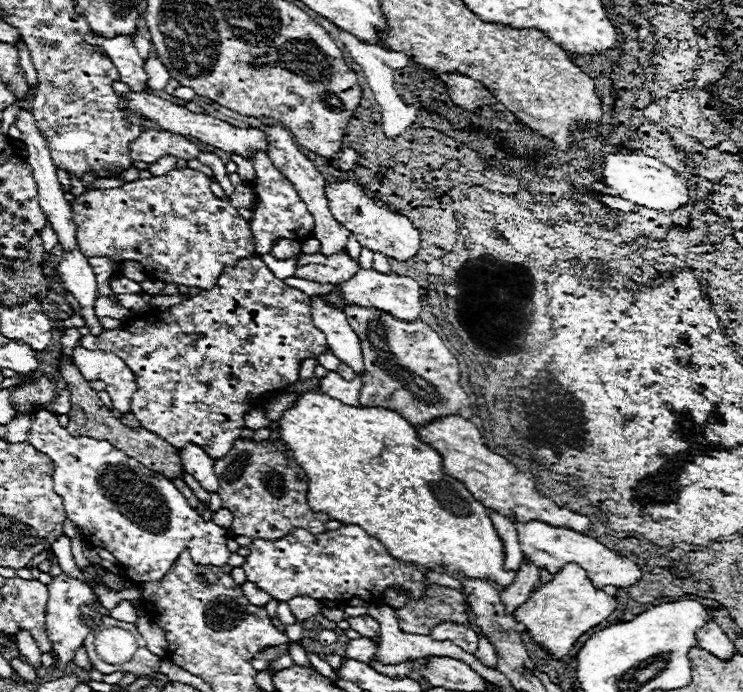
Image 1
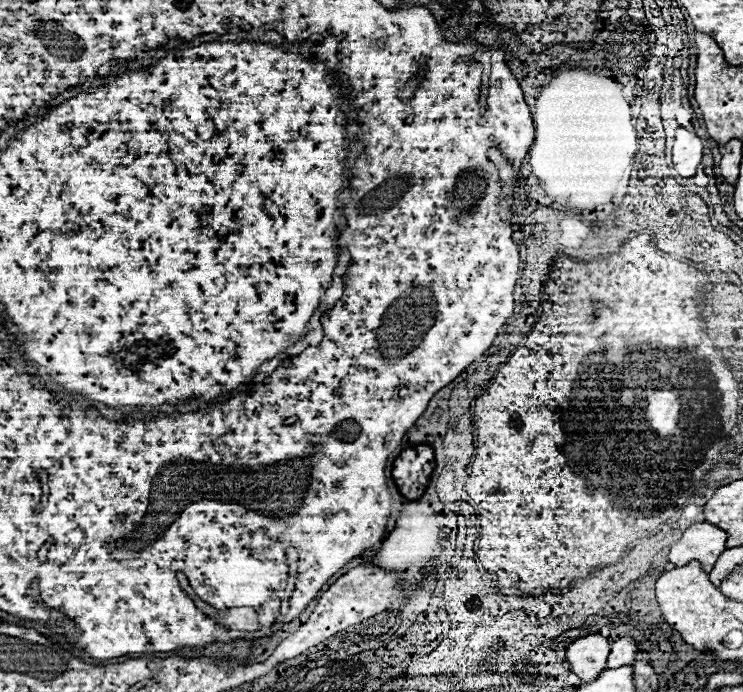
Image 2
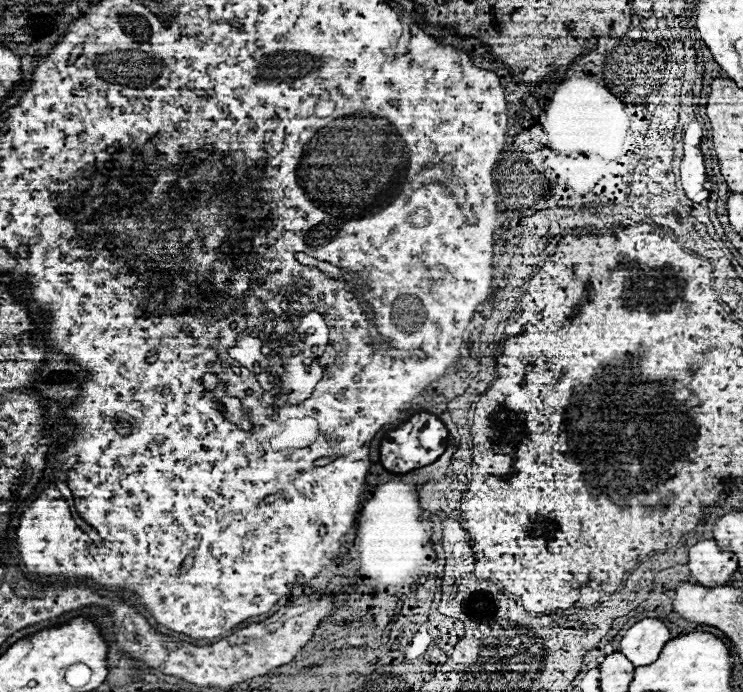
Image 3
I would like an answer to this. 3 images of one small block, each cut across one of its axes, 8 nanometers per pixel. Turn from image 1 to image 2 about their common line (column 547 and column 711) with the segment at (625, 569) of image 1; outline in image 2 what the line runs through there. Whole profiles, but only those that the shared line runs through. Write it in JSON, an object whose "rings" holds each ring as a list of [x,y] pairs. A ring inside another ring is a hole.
{"rings":[[[710,522],[690,526],[684,536],[670,548],[668,560],[674,566],[684,566],[698,560],[706,572],[710,572],[718,556],[726,550],[726,532]]]}

